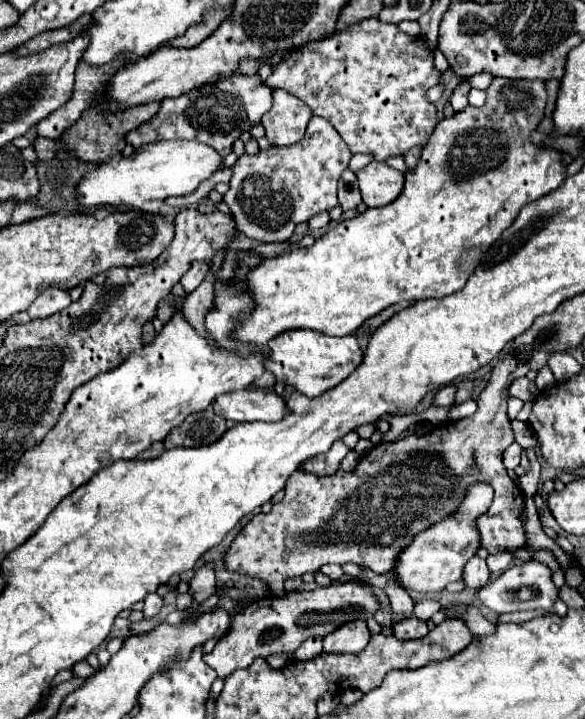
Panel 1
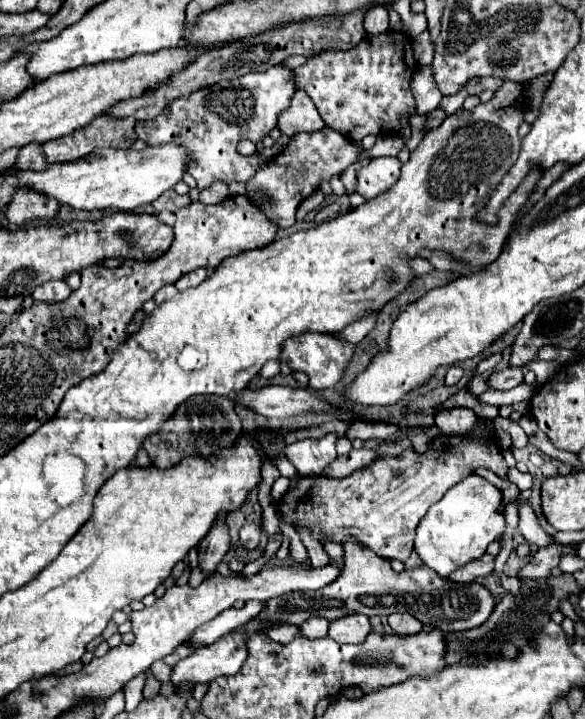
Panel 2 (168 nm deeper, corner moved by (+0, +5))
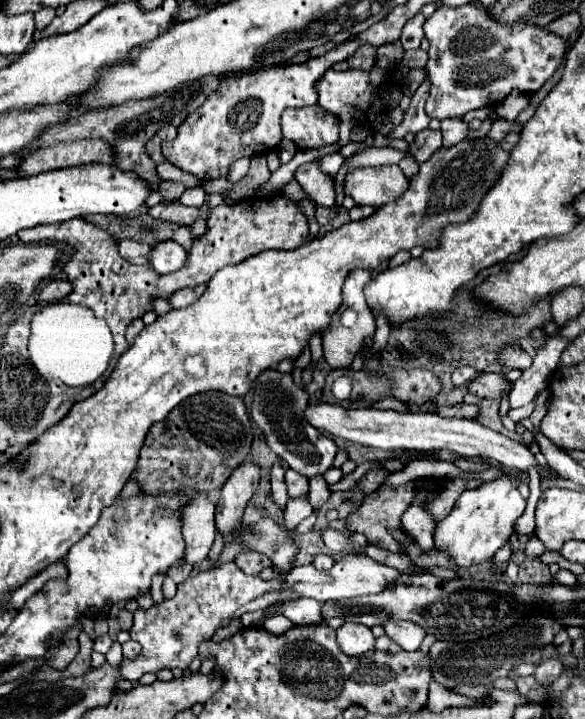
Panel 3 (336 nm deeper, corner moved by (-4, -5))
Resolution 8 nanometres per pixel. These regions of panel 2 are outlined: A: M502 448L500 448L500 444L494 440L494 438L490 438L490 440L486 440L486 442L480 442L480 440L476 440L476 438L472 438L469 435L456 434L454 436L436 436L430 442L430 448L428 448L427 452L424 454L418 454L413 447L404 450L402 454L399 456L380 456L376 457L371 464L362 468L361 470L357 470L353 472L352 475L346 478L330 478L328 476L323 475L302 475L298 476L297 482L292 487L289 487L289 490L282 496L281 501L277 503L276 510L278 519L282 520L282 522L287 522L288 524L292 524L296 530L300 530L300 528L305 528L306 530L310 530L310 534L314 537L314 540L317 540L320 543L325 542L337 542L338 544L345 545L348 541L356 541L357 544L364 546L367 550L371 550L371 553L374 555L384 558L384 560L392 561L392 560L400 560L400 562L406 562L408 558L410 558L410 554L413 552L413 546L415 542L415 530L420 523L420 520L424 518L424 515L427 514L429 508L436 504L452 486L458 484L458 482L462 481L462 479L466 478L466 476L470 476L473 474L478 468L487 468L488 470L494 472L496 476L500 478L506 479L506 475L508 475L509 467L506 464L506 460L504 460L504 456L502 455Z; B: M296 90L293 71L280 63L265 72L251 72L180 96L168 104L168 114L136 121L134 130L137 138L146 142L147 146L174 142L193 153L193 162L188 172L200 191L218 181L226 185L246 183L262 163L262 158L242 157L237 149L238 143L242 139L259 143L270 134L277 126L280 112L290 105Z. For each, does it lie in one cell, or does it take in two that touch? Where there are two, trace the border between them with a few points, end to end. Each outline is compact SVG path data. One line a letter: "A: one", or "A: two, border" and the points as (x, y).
A: one
B: one

